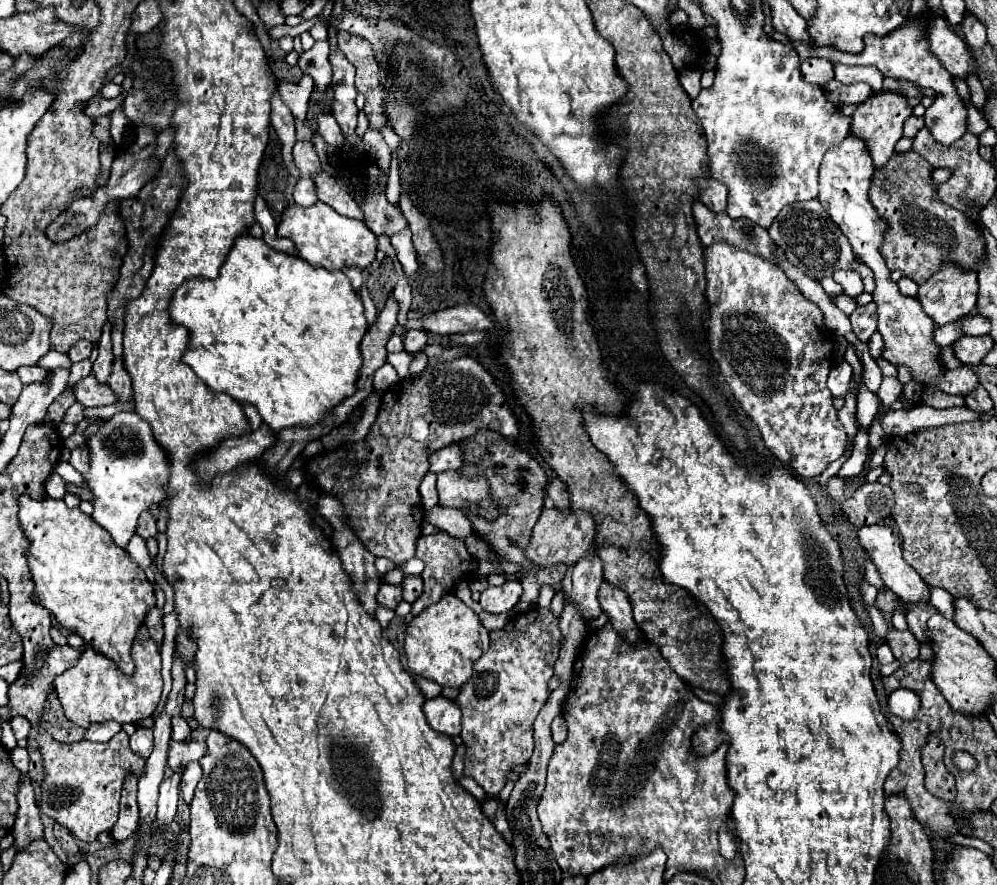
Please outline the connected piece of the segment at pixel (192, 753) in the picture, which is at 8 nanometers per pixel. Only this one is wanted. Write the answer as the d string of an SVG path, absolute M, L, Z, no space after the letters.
M171 741L169 747L169 755L167 755L167 765L171 769L175 769L179 763L187 763L187 761L199 761L205 755L205 743L197 743L197 741Z

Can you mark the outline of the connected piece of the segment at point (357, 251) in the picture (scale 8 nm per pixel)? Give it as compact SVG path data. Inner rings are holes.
M317 201L311 207L289 205L281 215L277 235L291 239L295 243L297 257L311 263L311 267L325 267L329 271L343 267L363 269L373 263L377 251L377 237L373 235L373 231L369 231L369 227L363 221L339 215L333 207L321 201Z

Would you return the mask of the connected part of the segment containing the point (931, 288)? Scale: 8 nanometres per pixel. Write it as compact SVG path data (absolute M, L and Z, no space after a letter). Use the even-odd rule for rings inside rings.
M943 263L943 267L919 287L917 299L923 307L923 311L935 321L935 325L947 325L951 321L957 321L959 317L967 315L975 307L977 289L979 289L975 279L977 279L975 271L959 269L959 265L955 265L955 263Z

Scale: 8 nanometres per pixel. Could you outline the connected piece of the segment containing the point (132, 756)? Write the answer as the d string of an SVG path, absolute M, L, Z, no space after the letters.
M39 729L37 745L43 757L45 777L41 781L39 809L45 817L67 827L69 833L85 843L97 839L99 833L111 831L119 817L119 797L127 773L143 775L145 759L131 751L129 737L119 731L109 743L77 741L59 743L45 729Z

